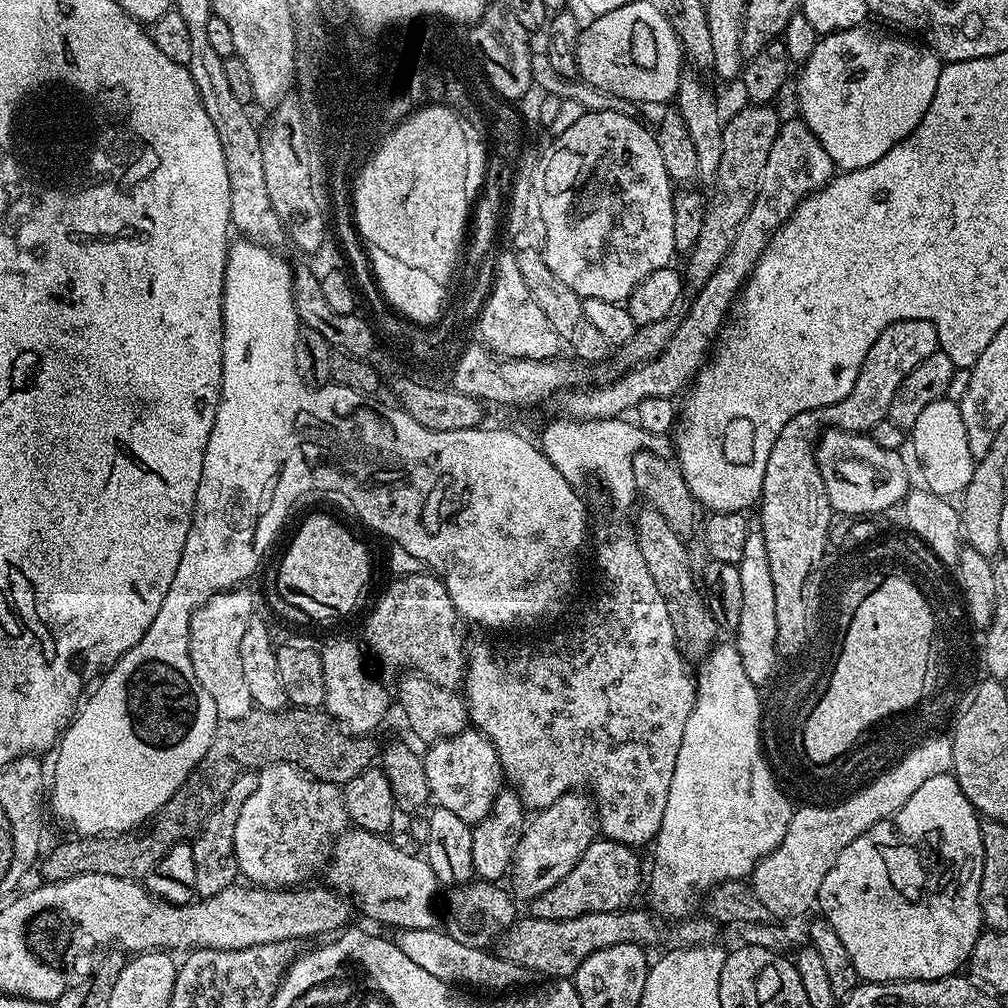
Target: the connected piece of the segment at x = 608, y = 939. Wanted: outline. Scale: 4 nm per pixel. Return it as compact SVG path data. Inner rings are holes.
M636 907L618 912L587 912L578 918L565 920L547 920L529 915L528 920L520 918L509 926L496 940L494 948L499 955L528 969L529 973L541 972L544 978L572 978L578 966L582 966L594 950L606 950L606 946L618 946L622 942L649 946L663 938L665 925L661 917Z

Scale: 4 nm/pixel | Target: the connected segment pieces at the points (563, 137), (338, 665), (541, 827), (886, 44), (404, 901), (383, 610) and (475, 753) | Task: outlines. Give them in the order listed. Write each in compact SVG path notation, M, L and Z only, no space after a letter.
M585 111L574 126L555 137L556 141L534 164L532 181L546 226L546 266L581 298L602 298L602 302L615 304L627 301L642 278L669 267L672 256L677 255L672 205L674 182L666 174L666 162L662 162L662 150L658 150L653 129L643 128L636 119L635 115L626 113Z
M332 640L325 648L319 649L322 678L326 682L324 708L341 728L354 736L367 736L375 733L375 728L383 722L388 712L388 692L382 681L375 680L364 669L366 652L361 641L356 640Z
M580 790L562 794L562 798L550 802L550 806L539 809L533 816L536 817L524 825L510 869L510 892L520 902L530 902L562 882L598 836L595 803L591 795Z
M868 27L821 35L810 58L803 61L801 68L804 69L800 72L799 119L804 121L814 138L822 142L822 150L830 154L833 165L846 172L878 162L886 150L905 140L916 129L934 98L934 90L938 90L942 67L940 57L931 48L921 46L903 35L891 36L888 32Z
M349 827L336 837L334 855L326 868L327 883L380 924L390 924L395 930L437 927L436 908L432 905L438 891L436 875L427 859L414 853L394 846L383 835Z
M424 570L412 576L401 576L391 582L393 584L377 598L372 613L364 620L362 640L367 651L371 655L373 652L377 662L388 672L396 672L399 668L405 668L403 670L405 673L415 674L443 688L459 689L464 682L466 643L464 644L464 632L460 629L461 617L452 605L446 586L439 576L429 574Z
M465 730L435 740L423 753L423 769L431 799L441 808L451 810L467 824L474 825L489 813L493 798L501 791L504 775L491 742L480 732Z

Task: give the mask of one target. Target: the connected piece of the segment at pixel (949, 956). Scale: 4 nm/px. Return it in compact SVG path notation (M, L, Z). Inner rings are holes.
M943 772L938 774L938 778L929 778L910 794L906 806L898 810L889 818L870 826L866 834L854 838L842 854L830 866L826 878L822 878L822 886L818 897L818 912L823 919L834 926L842 946L850 953L850 959L854 962L854 970L860 975L861 981L870 984L890 984L893 980L937 980L947 976L955 976L961 971L960 968L969 963L974 942L978 942L981 931L984 928L982 910L978 906L978 886L982 882L982 834L980 833L981 817L978 815L976 807L962 794L955 776Z

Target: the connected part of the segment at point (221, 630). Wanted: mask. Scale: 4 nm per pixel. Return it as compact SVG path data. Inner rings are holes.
M241 586L214 594L205 604L198 606L190 618L190 662L198 682L202 682L206 694L210 694L210 699L214 701L218 721L246 718L246 714L254 710L238 651L242 637L246 635L246 626L250 626L254 615L252 596L246 589Z

